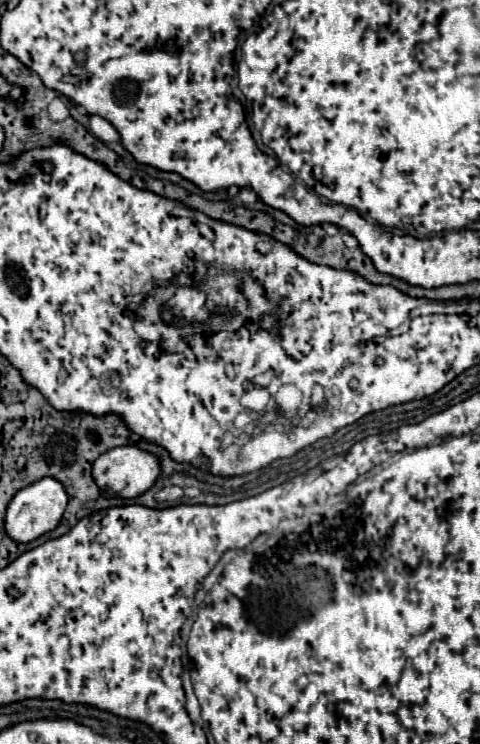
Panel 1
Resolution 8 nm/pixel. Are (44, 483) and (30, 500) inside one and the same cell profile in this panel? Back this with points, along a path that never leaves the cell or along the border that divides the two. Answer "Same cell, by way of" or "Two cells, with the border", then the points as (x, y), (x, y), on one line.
Same cell, by way of (36, 492)

